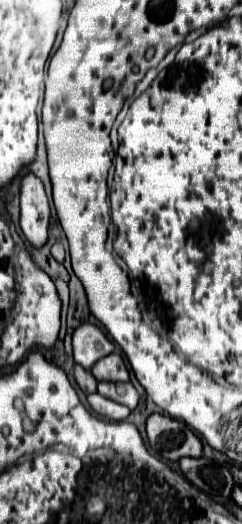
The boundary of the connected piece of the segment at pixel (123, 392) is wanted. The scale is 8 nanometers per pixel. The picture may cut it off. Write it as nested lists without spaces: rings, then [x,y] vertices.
[[[101,381],[97,389],[103,397],[109,397],[121,405],[127,405],[129,409],[135,409],[139,403],[139,393],[133,387],[133,383],[111,383],[111,381]]]

